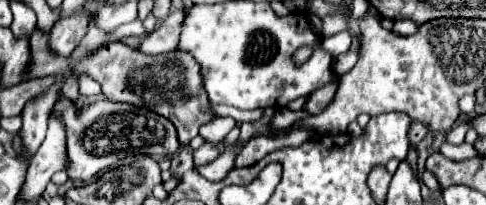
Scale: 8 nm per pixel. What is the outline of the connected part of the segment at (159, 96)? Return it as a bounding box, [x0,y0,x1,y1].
[73,42,215,146]

